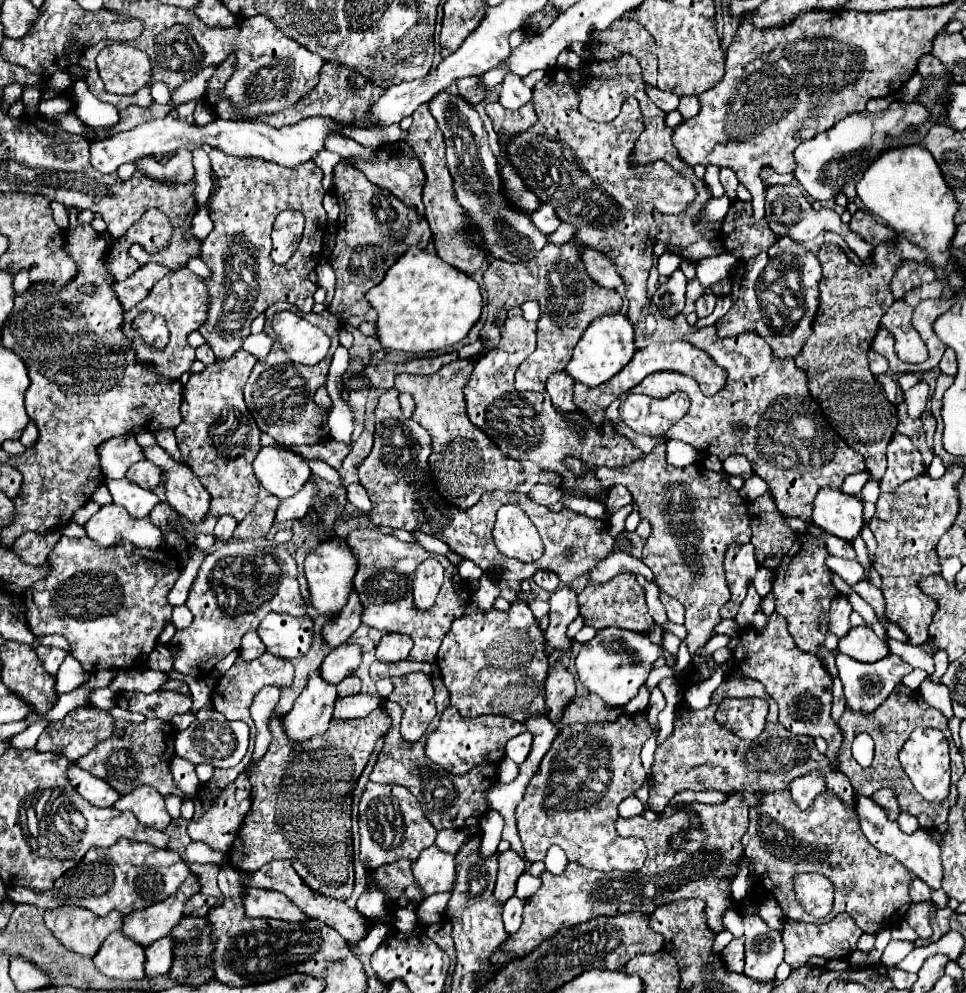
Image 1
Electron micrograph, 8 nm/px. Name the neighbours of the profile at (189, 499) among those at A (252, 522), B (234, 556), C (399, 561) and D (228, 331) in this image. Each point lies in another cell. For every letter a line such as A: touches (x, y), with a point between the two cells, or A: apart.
A: apart
B: apart
C: apart
D: apart

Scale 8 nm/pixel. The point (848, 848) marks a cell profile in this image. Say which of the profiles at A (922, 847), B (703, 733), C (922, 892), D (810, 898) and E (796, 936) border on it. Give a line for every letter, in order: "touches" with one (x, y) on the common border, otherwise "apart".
A: touches (877, 848)
B: touches (840, 799)
C: touches (908, 890)
D: touches (819, 874)
E: touches (851, 918)

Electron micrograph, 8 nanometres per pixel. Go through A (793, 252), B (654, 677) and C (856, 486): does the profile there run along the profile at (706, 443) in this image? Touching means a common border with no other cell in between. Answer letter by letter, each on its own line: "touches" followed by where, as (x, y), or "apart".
A: touches (758, 335)
B: apart
C: touches (849, 475)

